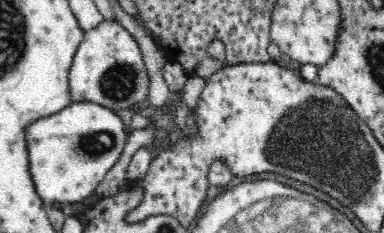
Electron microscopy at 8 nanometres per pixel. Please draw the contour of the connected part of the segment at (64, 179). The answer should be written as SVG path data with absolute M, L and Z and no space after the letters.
M72 103L66 109L30 122L24 127L24 147L28 151L25 167L28 167L26 171L29 183L32 183L32 191L36 192L37 199L40 199L44 207L57 207L60 203L82 202L84 198L96 193L97 185L100 185L108 170L119 160L126 137L119 115L97 103Z

